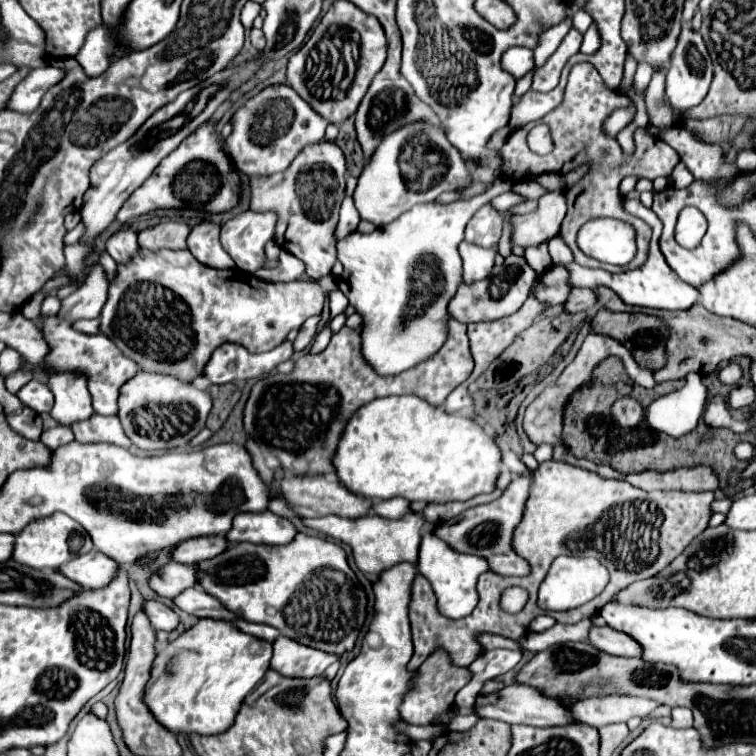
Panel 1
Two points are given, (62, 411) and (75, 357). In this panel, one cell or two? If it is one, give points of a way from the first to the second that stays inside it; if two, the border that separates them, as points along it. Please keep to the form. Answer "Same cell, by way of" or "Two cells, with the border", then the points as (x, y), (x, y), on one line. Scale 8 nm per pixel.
Two cells, with the border (46, 374), (49, 372), (57, 374), (76, 372), (85, 376), (94, 411)

